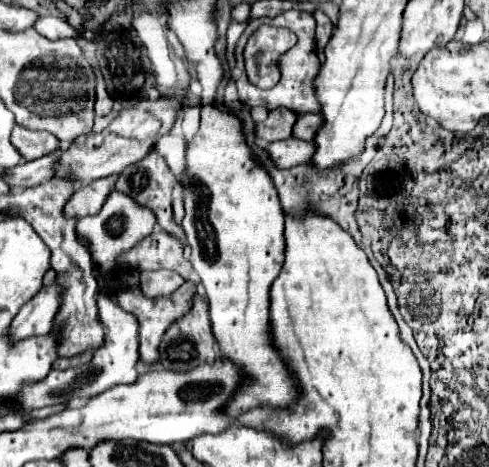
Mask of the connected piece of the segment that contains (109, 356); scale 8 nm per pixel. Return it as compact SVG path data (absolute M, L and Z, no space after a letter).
M104 291L98 295L98 311L100 311L100 321L106 327L106 341L104 347L96 351L90 363L78 367L78 369L66 369L66 371L56 371L52 369L50 375L34 385L28 385L22 389L20 403L22 407L30 409L40 409L46 405L56 405L56 403L68 403L74 397L94 397L108 387L120 385L120 383L132 383L138 379L136 375L136 361L138 361L138 321L132 313L120 309Z

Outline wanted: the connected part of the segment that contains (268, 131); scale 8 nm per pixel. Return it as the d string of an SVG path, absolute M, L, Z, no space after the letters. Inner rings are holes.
M274 109L268 113L266 121L256 123L254 133L260 141L280 141L280 139L288 139L292 137L292 127L296 123L296 115L288 109Z

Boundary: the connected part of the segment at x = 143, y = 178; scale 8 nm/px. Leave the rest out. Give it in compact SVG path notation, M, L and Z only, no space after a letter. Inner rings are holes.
M152 151L150 155L146 155L142 161L134 163L132 167L128 167L124 173L120 173L118 181L116 181L116 189L122 191L124 195L130 195L136 203L140 203L142 207L148 207L154 215L156 215L156 221L160 225L162 231L168 231L170 235L176 235L176 239L180 239L184 243L186 235L182 231L180 225L174 223L174 215L172 215L172 203L170 203L170 193L172 193L172 187L174 187L176 179L174 175L170 173L166 161L156 155L156 151Z

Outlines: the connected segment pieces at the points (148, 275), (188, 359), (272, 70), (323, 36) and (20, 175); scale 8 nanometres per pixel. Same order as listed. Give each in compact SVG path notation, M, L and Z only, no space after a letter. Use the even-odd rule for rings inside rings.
M142 271L140 289L148 297L168 297L172 295L184 279L174 271Z
M196 293L192 297L192 307L186 315L176 319L168 331L162 337L160 343L160 363L166 369L178 369L186 371L192 367L198 367L202 363L214 363L216 349L214 349L214 335L212 335L212 325L210 325L210 315L208 315L208 303L202 293Z
M262 25L244 49L248 81L260 89L272 89L280 80L278 57L296 44L296 35L286 28Z
M317 9L313 15L317 23L317 51L320 61L324 62L324 48L332 36L334 25L332 24L332 21L326 17L326 14L320 9Z
M56 153L44 155L40 159L26 161L22 165L16 165L16 167L8 169L6 181L8 181L10 187L14 187L14 185L34 187L34 185L40 185L42 181L52 179L54 173L56 173Z

